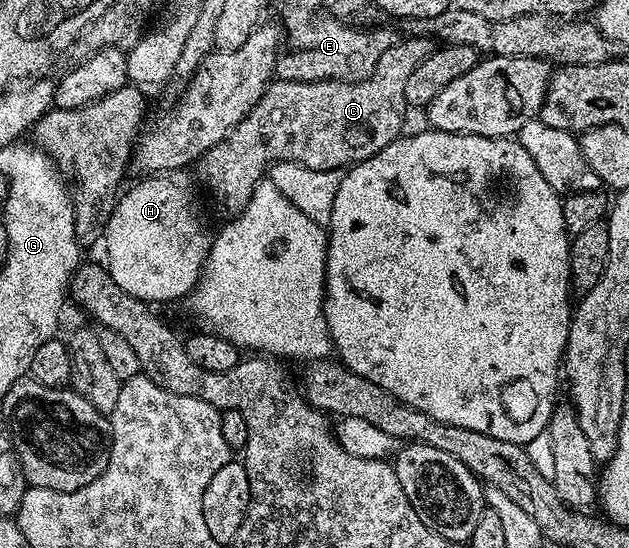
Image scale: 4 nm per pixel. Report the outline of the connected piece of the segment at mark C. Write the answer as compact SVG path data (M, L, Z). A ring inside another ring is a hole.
M403 36L393 48L389 48L389 52L381 55L375 70L359 82L338 82L332 78L320 82L279 78L268 82L259 103L216 146L206 150L197 159L198 185L202 189L204 186L228 210L228 215L234 216L240 210L246 210L253 196L253 188L258 182L264 181L265 175L276 163L295 162L307 169L342 171L381 152L381 148L404 133L403 113L409 110L405 100L405 80L409 80L413 68L417 68L421 60L431 55L432 49L430 38Z

